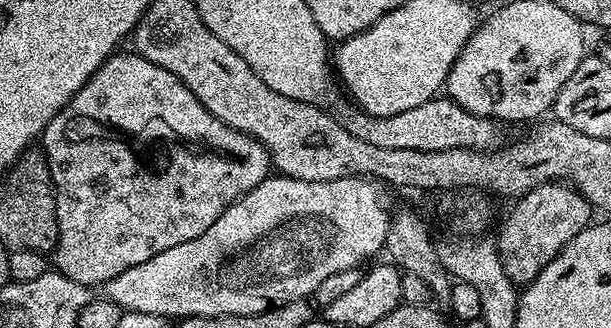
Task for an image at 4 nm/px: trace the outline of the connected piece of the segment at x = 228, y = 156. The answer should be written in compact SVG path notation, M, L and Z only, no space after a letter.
M117 52L96 69L94 76L86 80L84 87L60 109L58 116L50 120L42 135L42 149L48 157L48 167L56 185L58 236L54 251L55 269L62 276L89 288L103 287L105 282L114 280L114 276L134 268L134 264L146 264L150 256L158 256L158 252L166 252L166 248L174 248L174 244L186 244L186 240L194 240L194 236L202 236L202 232L206 232L206 228L210 228L210 224L214 224L214 220L218 220L226 208L258 188L258 184L262 184L262 180L270 174L268 149L257 138L227 126L196 99L194 92L190 92L190 88L186 88L186 84L182 84L174 72L158 68L158 64L135 52Z

